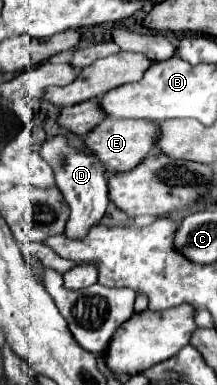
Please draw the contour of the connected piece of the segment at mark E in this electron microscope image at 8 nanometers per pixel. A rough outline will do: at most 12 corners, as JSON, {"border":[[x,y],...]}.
{"border":[[105,118],[83,142],[111,172],[153,150],[157,124]]}

